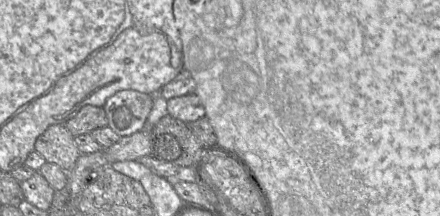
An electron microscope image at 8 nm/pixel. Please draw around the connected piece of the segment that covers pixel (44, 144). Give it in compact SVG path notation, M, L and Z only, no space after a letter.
M64 124L50 125L36 140L35 149L46 162L54 163L63 170L71 170L81 153L75 136Z

